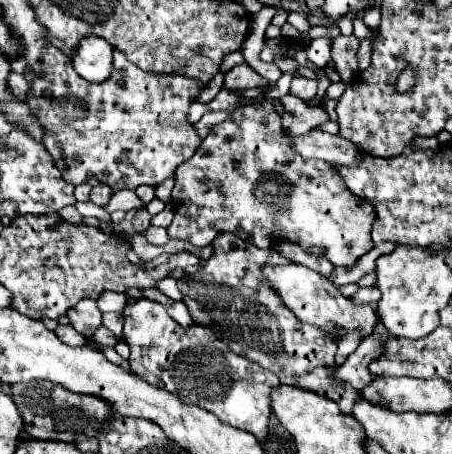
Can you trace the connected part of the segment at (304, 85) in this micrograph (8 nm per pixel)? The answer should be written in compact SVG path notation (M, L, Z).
M294 78L292 86L290 86L290 94L302 98L302 100L310 100L316 96L316 80L308 80L308 78Z

